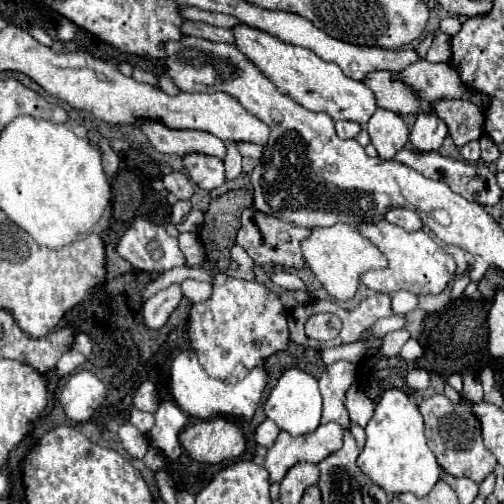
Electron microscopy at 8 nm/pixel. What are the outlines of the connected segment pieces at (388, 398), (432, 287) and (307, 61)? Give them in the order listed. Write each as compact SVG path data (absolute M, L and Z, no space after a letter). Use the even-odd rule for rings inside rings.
M391 388L383 392L381 400L377 402L377 412L369 420L365 434L365 448L357 458L357 466L365 476L369 476L387 494L411 492L421 498L431 492L431 488L441 478L441 468L427 446L423 416L403 390Z
M379 220L377 224L359 226L357 228L365 238L369 238L389 260L389 266L385 270L369 270L361 276L363 284L369 286L375 292L391 294L397 290L407 290L417 296L427 294L441 294L447 284L455 278L455 260L451 254L447 254L429 234L423 230L407 232L401 226L389 224L385 220Z
M245 24L235 26L233 34L235 34L235 46L253 64L257 64L259 70L267 78L271 78L271 82L281 92L291 96L301 106L315 110L315 112L327 112L333 120L353 120L353 122L359 122L361 126L367 124L373 112L377 110L375 96L363 82L347 78L337 64L321 60L313 50L285 44L267 32L261 32Z

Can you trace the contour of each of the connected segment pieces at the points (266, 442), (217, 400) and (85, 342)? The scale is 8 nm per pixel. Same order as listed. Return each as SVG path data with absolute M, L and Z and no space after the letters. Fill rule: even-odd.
M265 420L265 422L255 430L255 440L257 440L257 444L261 444L261 446L265 446L265 448L271 448L271 446L275 444L279 432L281 432L281 430L277 428L275 422Z
M191 349L181 352L171 364L171 394L173 394L175 402L189 416L195 416L201 420L207 420L213 416L239 416L239 418L251 420L255 414L255 408L261 400L261 394L265 390L265 382L267 382L267 374L263 368L253 368L237 384L227 384L223 380L209 378L207 372L199 366L197 354Z
M77 334L75 344L73 344L73 350L81 352L88 359L92 352L92 343L89 342L89 336L87 334Z

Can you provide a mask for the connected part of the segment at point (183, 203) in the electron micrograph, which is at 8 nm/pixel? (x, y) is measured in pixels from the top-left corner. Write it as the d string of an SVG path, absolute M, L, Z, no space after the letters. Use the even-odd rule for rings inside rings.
M179 200L173 210L171 210L171 222L173 224L179 224L187 214L191 212L191 202L189 200Z

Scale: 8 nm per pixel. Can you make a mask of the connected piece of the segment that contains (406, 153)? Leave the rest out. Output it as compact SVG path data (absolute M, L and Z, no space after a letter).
M403 148L401 152L397 152L395 160L415 168L417 172L421 172L423 176L431 178L431 180L441 180L445 182L453 192L461 194L463 198L467 198L469 202L477 202L481 206L495 206L499 204L501 196L503 196L503 190L499 188L497 184L497 178L495 174L483 164L483 162L477 162L477 164L471 164L471 162L459 162L459 160L453 160L453 158L445 158L445 156L439 156L437 152L413 152L413 150L407 150Z

